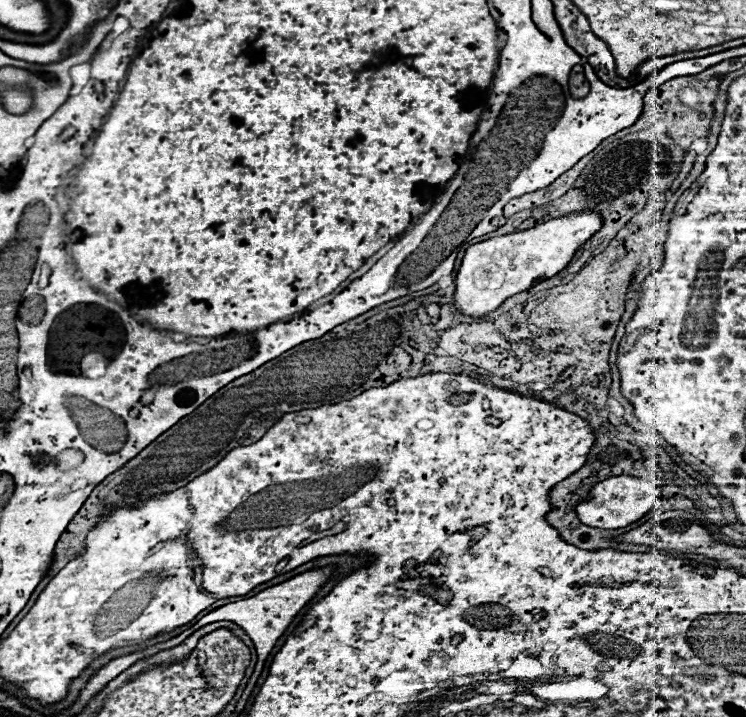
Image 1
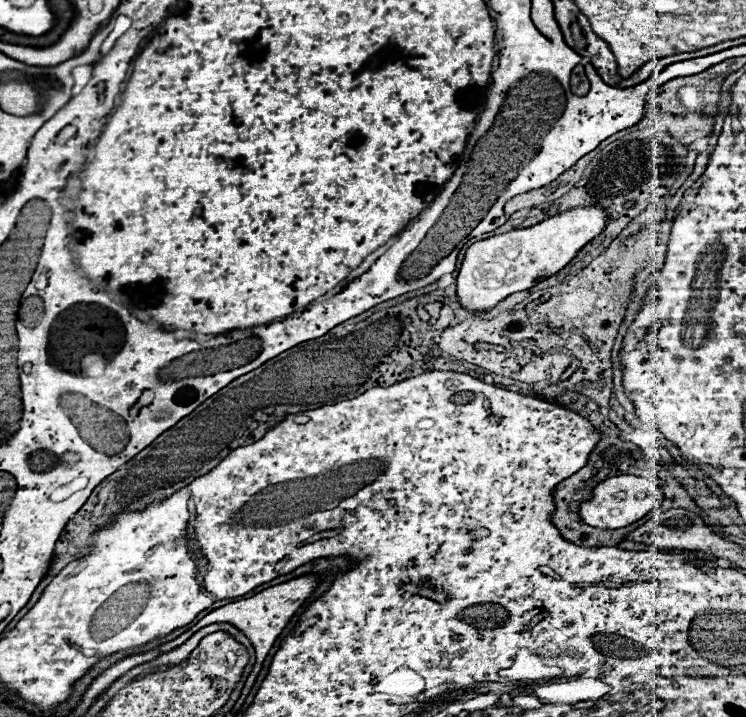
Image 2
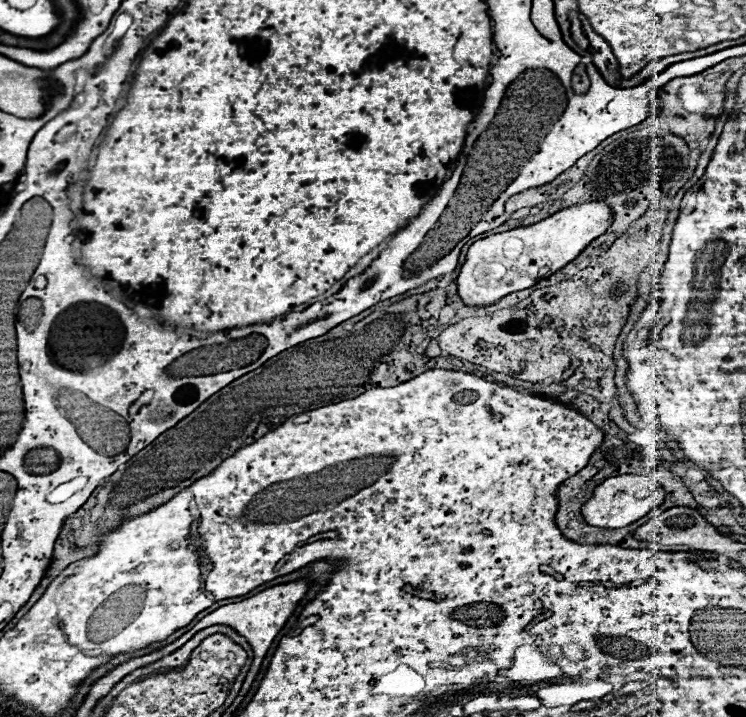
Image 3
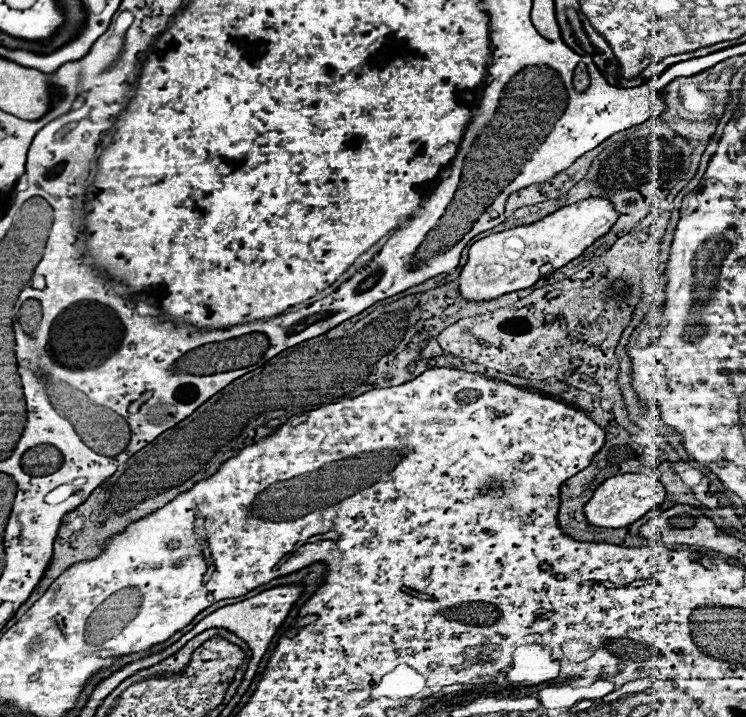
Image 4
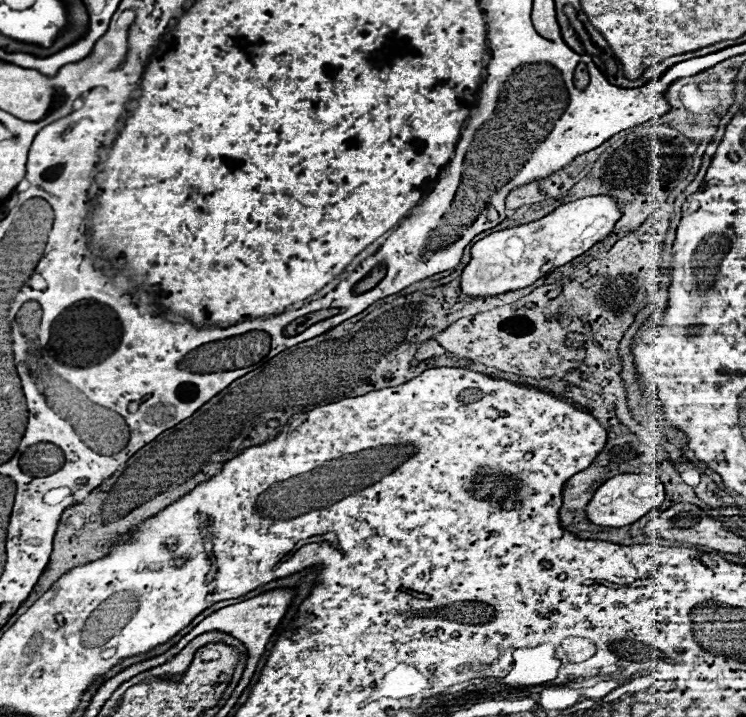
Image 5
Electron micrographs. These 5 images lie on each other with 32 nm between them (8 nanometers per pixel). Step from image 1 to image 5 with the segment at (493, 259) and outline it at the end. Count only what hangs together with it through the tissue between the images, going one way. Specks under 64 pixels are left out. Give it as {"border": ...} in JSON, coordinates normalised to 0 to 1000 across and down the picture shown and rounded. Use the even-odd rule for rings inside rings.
{"border":[[[804,271],[753,285],[724,307],[662,324],[633,343],[633,363],[617,385],[617,402],[625,413],[643,416],[713,399],[729,385],[735,365],[743,377],[791,349],[799,338],[812,335],[831,301],[834,293],[828,290],[828,282],[820,273]]]}

